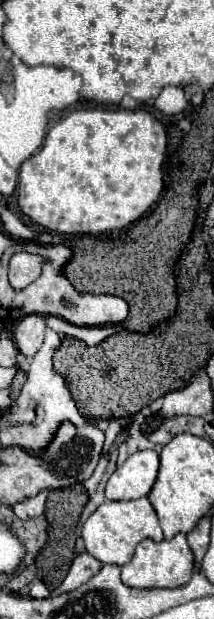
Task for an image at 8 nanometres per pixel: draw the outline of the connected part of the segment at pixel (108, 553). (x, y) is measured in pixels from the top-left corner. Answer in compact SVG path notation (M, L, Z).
M140 497L134 501L106 501L102 503L84 523L82 537L86 551L102 563L108 565L126 565L132 559L136 545L150 537L154 541L162 541L162 529L158 525L158 517L148 497Z

